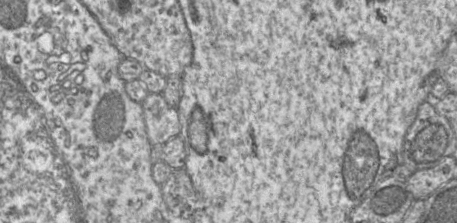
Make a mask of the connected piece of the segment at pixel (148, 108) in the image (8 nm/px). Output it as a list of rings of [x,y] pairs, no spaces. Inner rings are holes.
[[[149,93],[141,102],[151,145],[164,145],[179,136],[181,124],[177,108],[167,104],[161,93]]]

